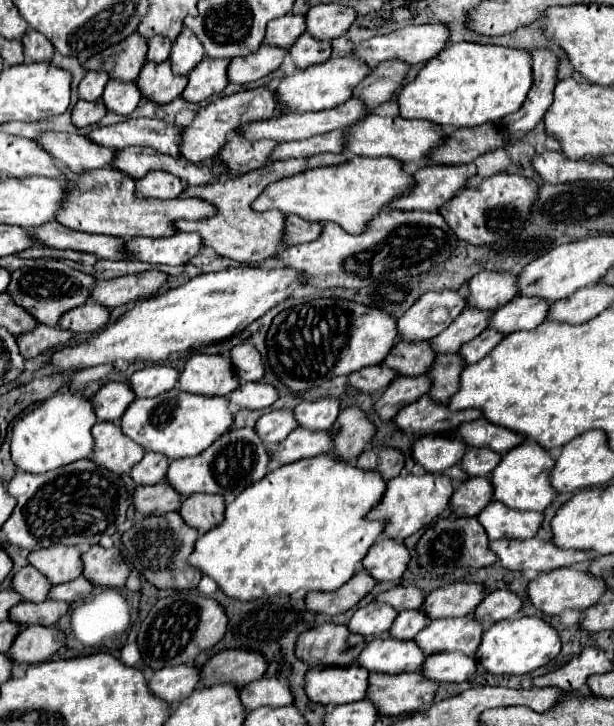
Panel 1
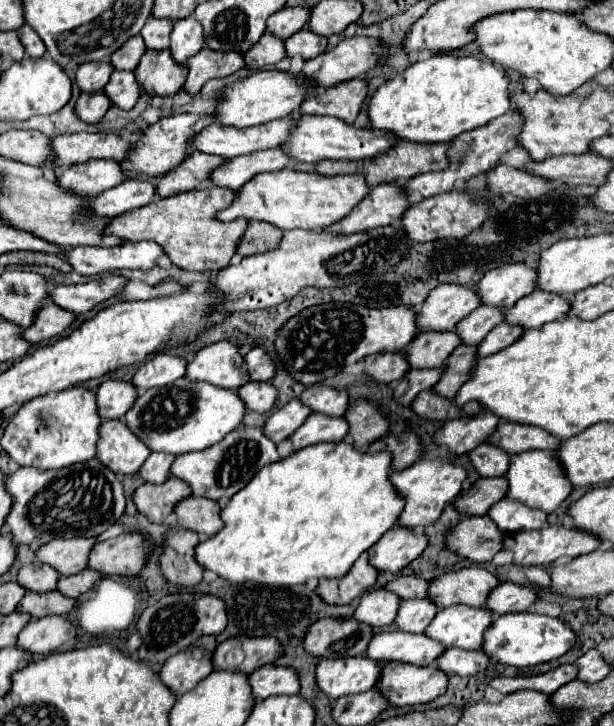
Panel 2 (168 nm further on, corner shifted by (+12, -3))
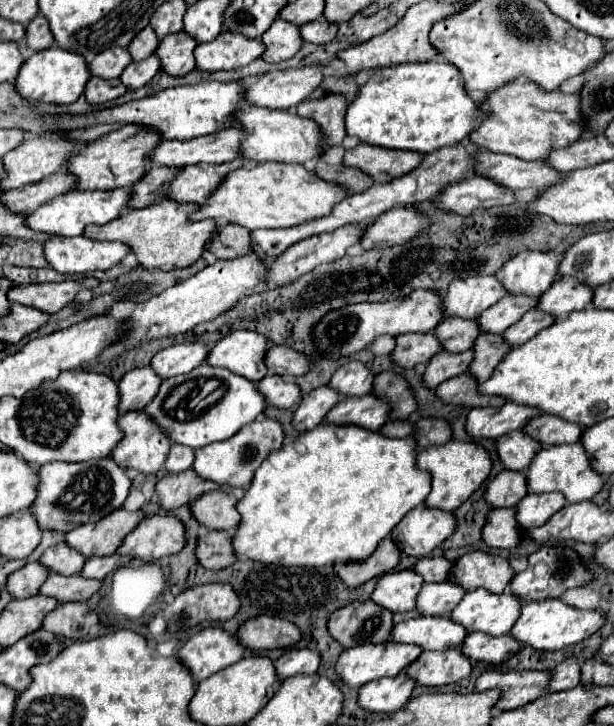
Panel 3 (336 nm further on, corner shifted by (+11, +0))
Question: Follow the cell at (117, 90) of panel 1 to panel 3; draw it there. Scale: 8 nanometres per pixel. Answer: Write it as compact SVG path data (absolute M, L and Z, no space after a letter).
M155 55L147 57L145 61L133 61L125 67L125 71L121 73L121 83L129 89L129 91L137 91L139 87L143 87L145 83L149 83L153 79L153 75L161 69L161 63L157 61Z

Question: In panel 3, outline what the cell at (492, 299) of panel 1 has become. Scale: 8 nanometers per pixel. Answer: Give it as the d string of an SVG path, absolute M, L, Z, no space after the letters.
M525 251L511 257L499 271L499 281L507 293L539 297L545 293L557 275L561 255Z

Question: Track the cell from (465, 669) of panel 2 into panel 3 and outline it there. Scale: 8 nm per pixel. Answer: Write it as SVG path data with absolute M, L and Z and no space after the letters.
M469 633L461 645L461 653L471 661L487 661L501 663L513 657L521 645L513 641L513 637L485 637L485 633Z

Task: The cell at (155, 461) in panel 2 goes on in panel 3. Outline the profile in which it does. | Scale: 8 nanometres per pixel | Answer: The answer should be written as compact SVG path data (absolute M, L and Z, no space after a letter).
M171 445L169 455L165 459L165 471L167 473L181 473L191 469L193 465L193 449L185 447L185 445Z

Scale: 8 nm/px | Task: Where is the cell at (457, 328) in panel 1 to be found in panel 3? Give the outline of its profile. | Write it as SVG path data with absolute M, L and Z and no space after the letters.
M507 293L501 301L491 305L477 317L477 325L483 333L503 333L509 325L521 319L523 313L527 313L535 305L537 305L537 299L533 297Z

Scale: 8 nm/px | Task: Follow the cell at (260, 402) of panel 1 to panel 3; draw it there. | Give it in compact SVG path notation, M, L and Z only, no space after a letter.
M265 375L261 381L255 383L255 387L265 397L267 405L273 405L277 409L295 407L301 399L299 387L291 379L283 379L279 375Z

